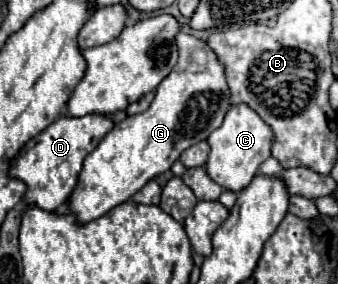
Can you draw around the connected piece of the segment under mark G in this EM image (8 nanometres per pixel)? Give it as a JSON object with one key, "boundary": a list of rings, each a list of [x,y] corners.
{"boundary":[[[184,32],[176,36],[176,44],[180,50],[180,58],[172,68],[172,72],[158,84],[156,96],[148,106],[148,110],[136,116],[126,116],[104,136],[104,140],[96,146],[96,150],[86,156],[78,186],[70,196],[70,212],[78,216],[80,224],[100,218],[114,206],[130,200],[132,194],[136,194],[148,180],[170,170],[170,166],[180,158],[180,154],[192,144],[206,140],[222,124],[226,112],[230,110],[232,104],[230,104],[228,84],[224,80],[224,64],[216,60],[216,52],[212,52],[212,48],[208,48],[206,42]]]}

